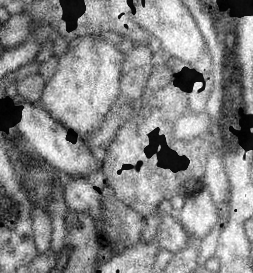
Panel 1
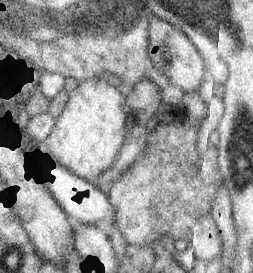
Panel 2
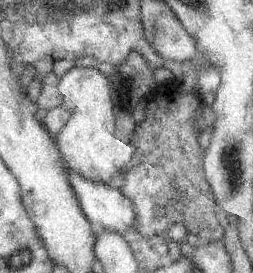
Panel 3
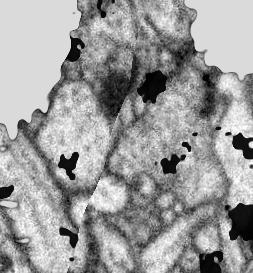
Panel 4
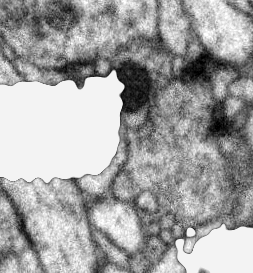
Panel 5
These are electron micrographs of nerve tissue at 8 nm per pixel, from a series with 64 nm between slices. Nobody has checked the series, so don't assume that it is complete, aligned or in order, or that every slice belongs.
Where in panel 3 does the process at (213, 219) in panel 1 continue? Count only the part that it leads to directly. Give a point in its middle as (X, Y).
(212, 259)

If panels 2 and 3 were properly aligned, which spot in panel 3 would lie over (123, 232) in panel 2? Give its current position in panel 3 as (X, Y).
(135, 227)

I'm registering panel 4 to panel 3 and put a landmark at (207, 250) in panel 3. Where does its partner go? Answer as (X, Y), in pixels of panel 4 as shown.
(196, 220)

